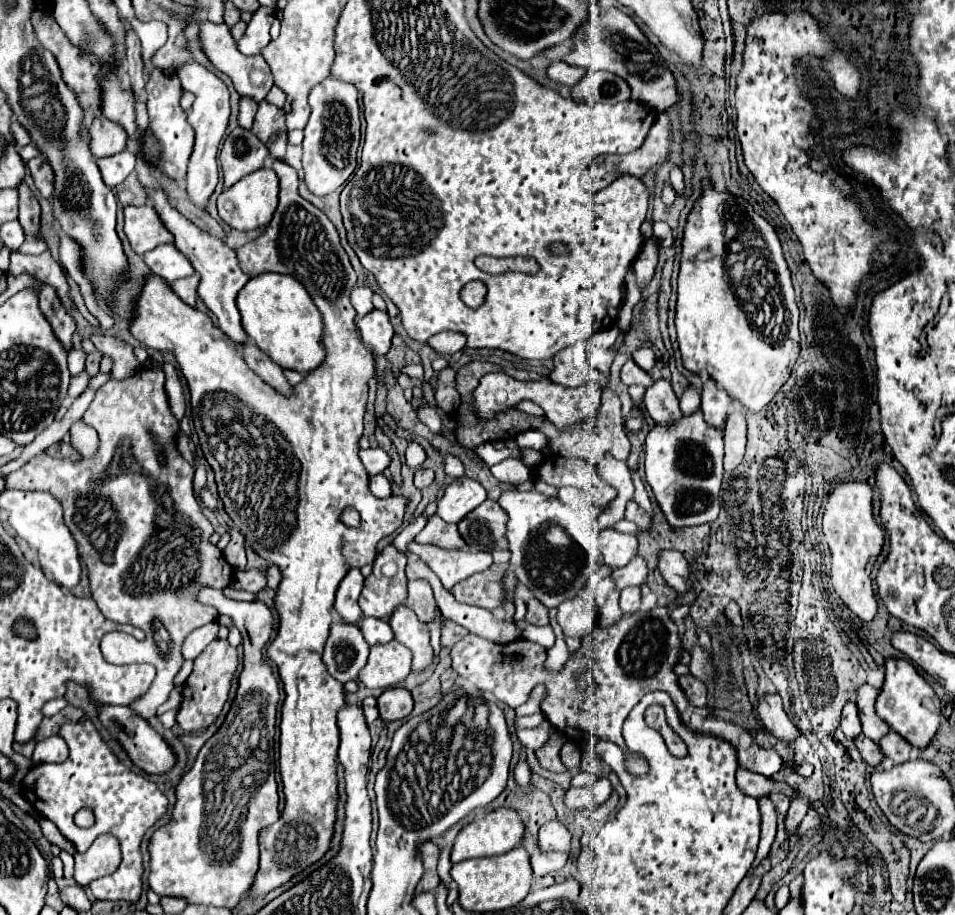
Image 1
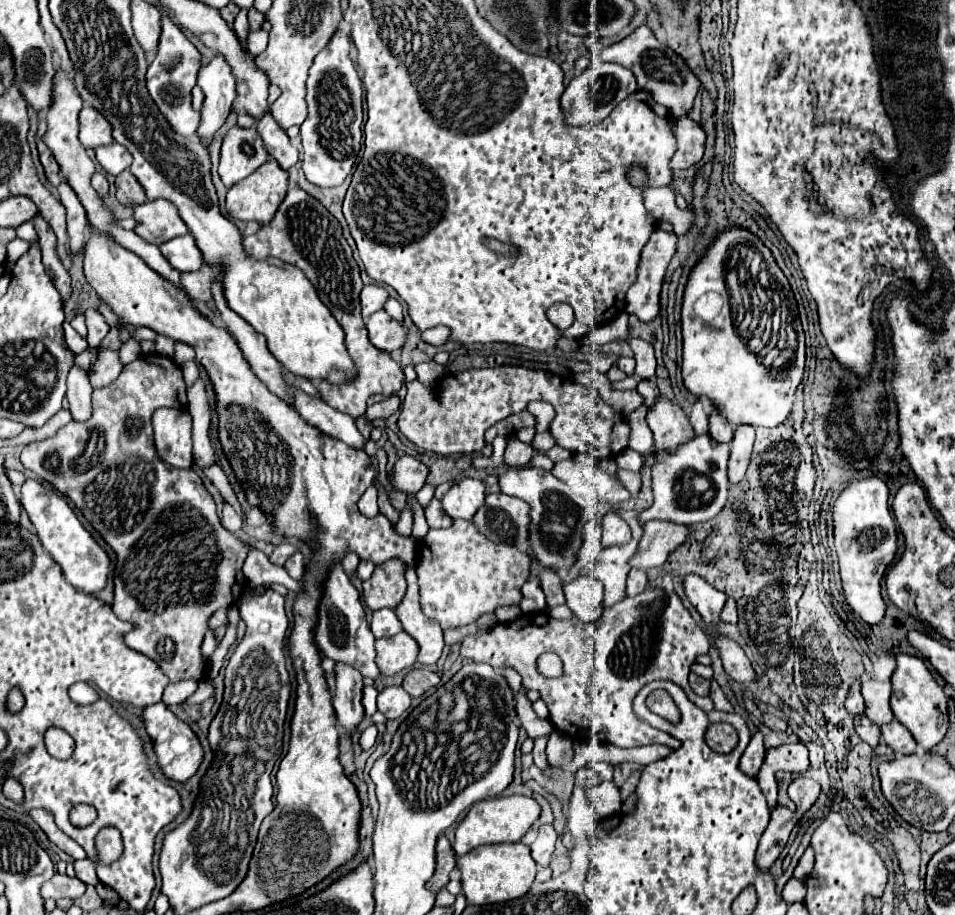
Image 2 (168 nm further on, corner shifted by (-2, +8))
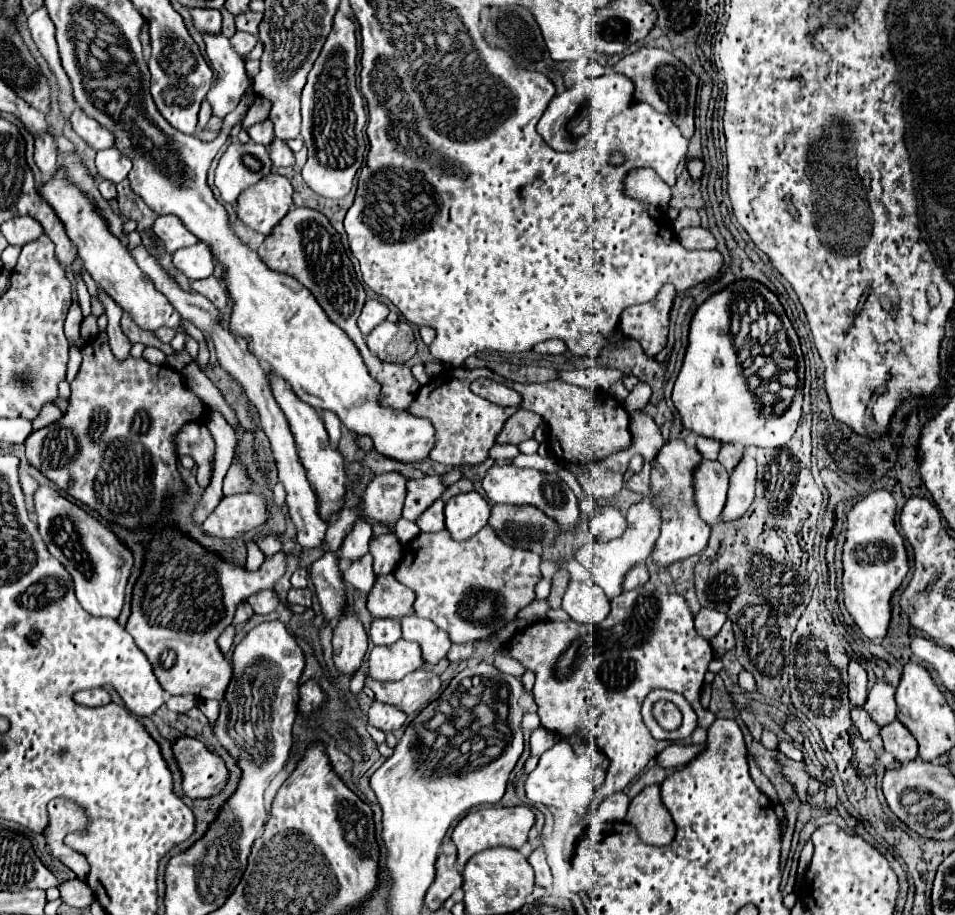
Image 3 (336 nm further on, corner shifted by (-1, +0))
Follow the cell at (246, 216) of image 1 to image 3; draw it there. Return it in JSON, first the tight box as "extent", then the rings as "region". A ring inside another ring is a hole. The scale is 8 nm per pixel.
{"extent":[238,173,292,235],"region":[[[270,173],[258,185],[242,191],[238,197],[238,217],[250,229],[270,235],[274,225],[290,211],[292,193],[288,177]]]}

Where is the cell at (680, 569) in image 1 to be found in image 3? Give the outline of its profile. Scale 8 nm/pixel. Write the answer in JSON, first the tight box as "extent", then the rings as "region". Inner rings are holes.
{"extent":[696,609,726,639],"region":[[[700,609],[700,613],[696,615],[696,631],[704,637],[704,639],[712,639],[720,627],[724,625],[726,615],[720,611],[712,611],[712,609]]]}

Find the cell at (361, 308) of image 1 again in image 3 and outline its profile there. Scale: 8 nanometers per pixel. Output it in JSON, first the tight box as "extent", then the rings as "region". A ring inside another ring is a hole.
{"extent":[358,299,390,337],"region":[[[368,299],[366,305],[364,305],[364,309],[362,309],[362,313],[360,313],[360,317],[358,317],[358,327],[360,327],[362,335],[366,337],[376,325],[380,325],[386,319],[388,311],[390,309],[382,301]]]}

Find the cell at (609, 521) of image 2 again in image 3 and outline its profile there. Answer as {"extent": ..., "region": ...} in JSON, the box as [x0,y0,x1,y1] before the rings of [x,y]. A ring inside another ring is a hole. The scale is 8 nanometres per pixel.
{"extent":[588,505,626,541],"region":[[[604,505],[604,507],[596,507],[590,517],[588,517],[588,525],[590,525],[590,533],[596,541],[610,541],[616,539],[624,533],[626,529],[626,517],[618,507],[612,505]]]}

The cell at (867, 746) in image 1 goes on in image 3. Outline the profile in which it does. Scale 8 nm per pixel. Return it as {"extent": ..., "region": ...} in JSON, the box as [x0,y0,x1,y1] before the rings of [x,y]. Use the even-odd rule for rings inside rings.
{"extent":[852,707,880,741],"region":[[[852,707],[852,721],[864,741],[870,741],[874,735],[880,733],[880,727],[870,719],[870,715],[866,713],[864,707]]]}

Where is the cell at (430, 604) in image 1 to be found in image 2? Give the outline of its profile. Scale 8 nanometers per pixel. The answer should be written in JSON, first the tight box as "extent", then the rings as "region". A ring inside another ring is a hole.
{"extent":[417,521,529,629],"region":[[[453,521],[449,529],[429,529],[425,543],[421,545],[419,561],[417,561],[417,577],[419,577],[419,595],[421,609],[429,619],[435,619],[441,629],[461,627],[473,623],[483,613],[493,613],[497,607],[513,605],[521,601],[521,585],[529,577],[529,557],[505,543],[493,543],[485,535],[477,533],[471,521]]]}

